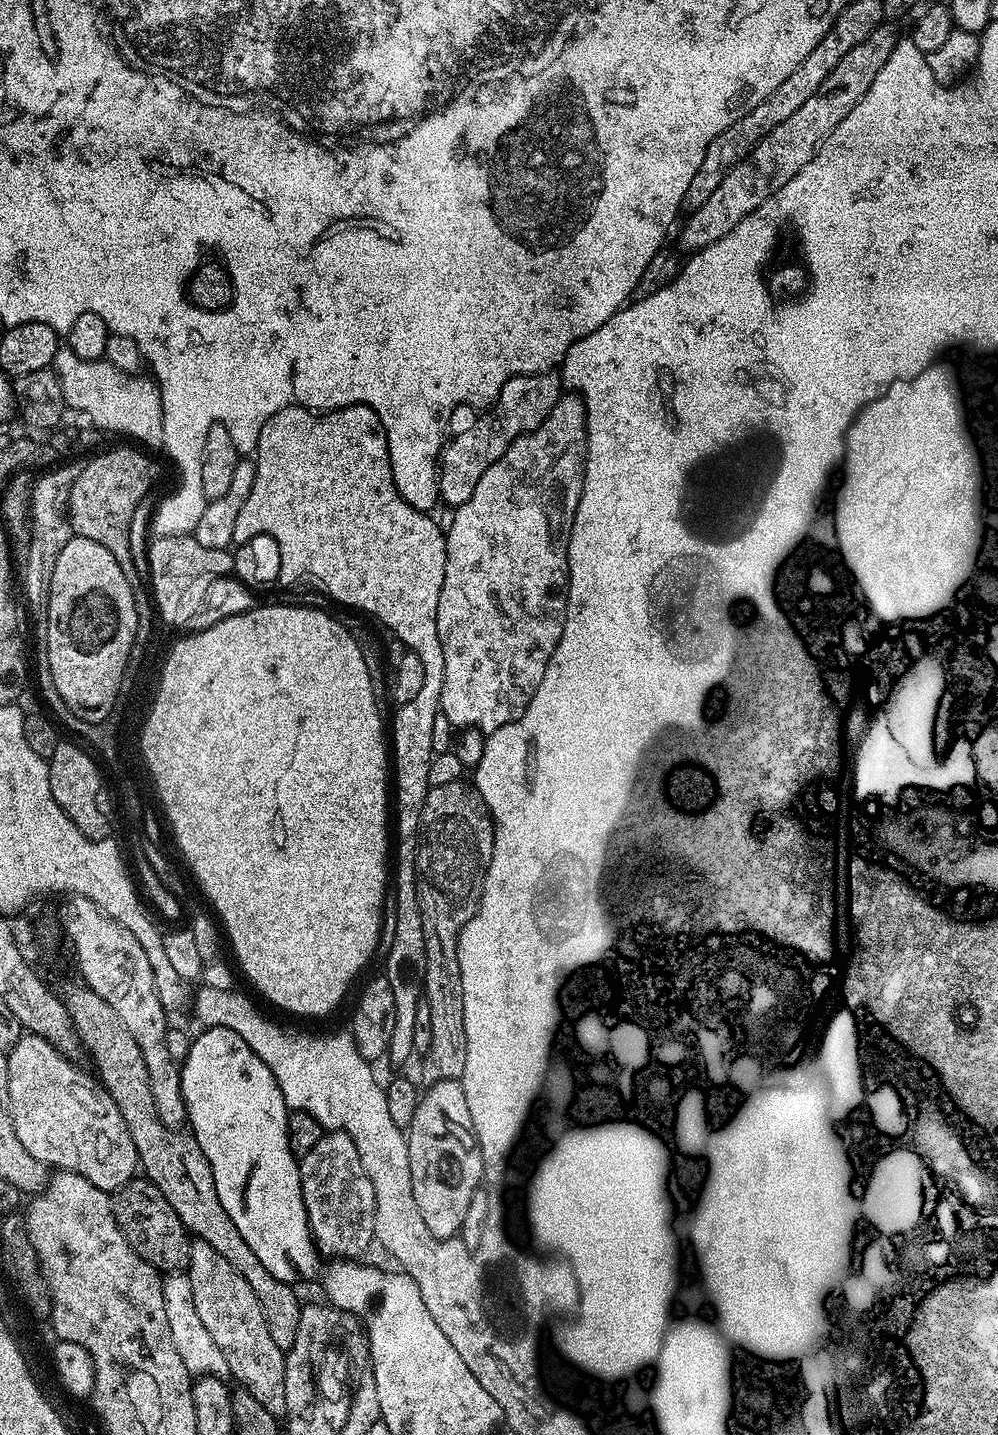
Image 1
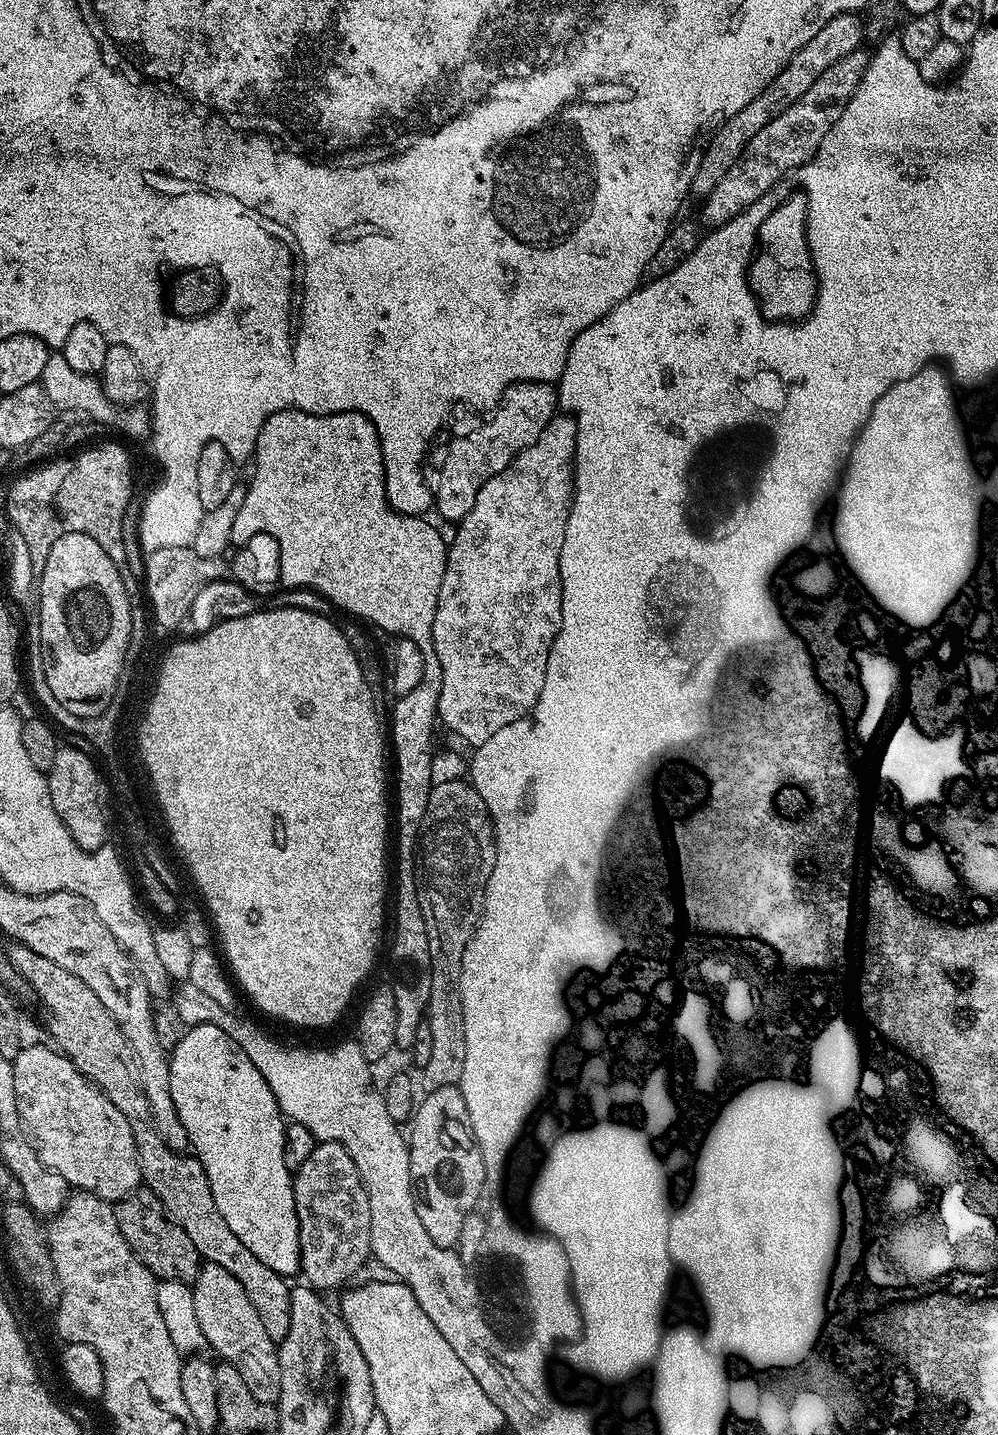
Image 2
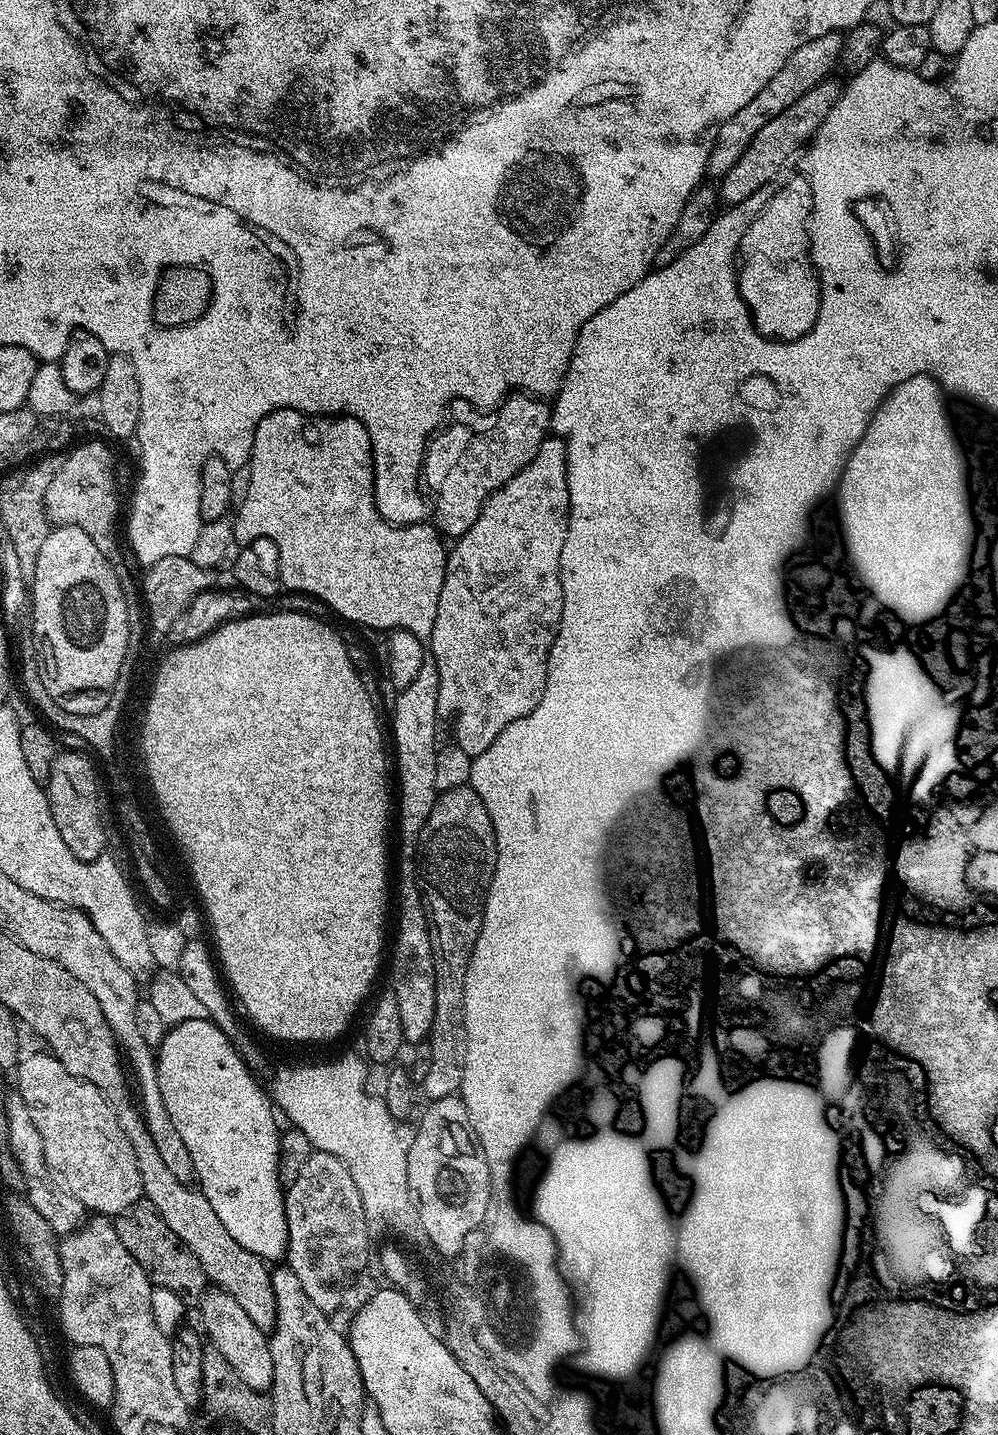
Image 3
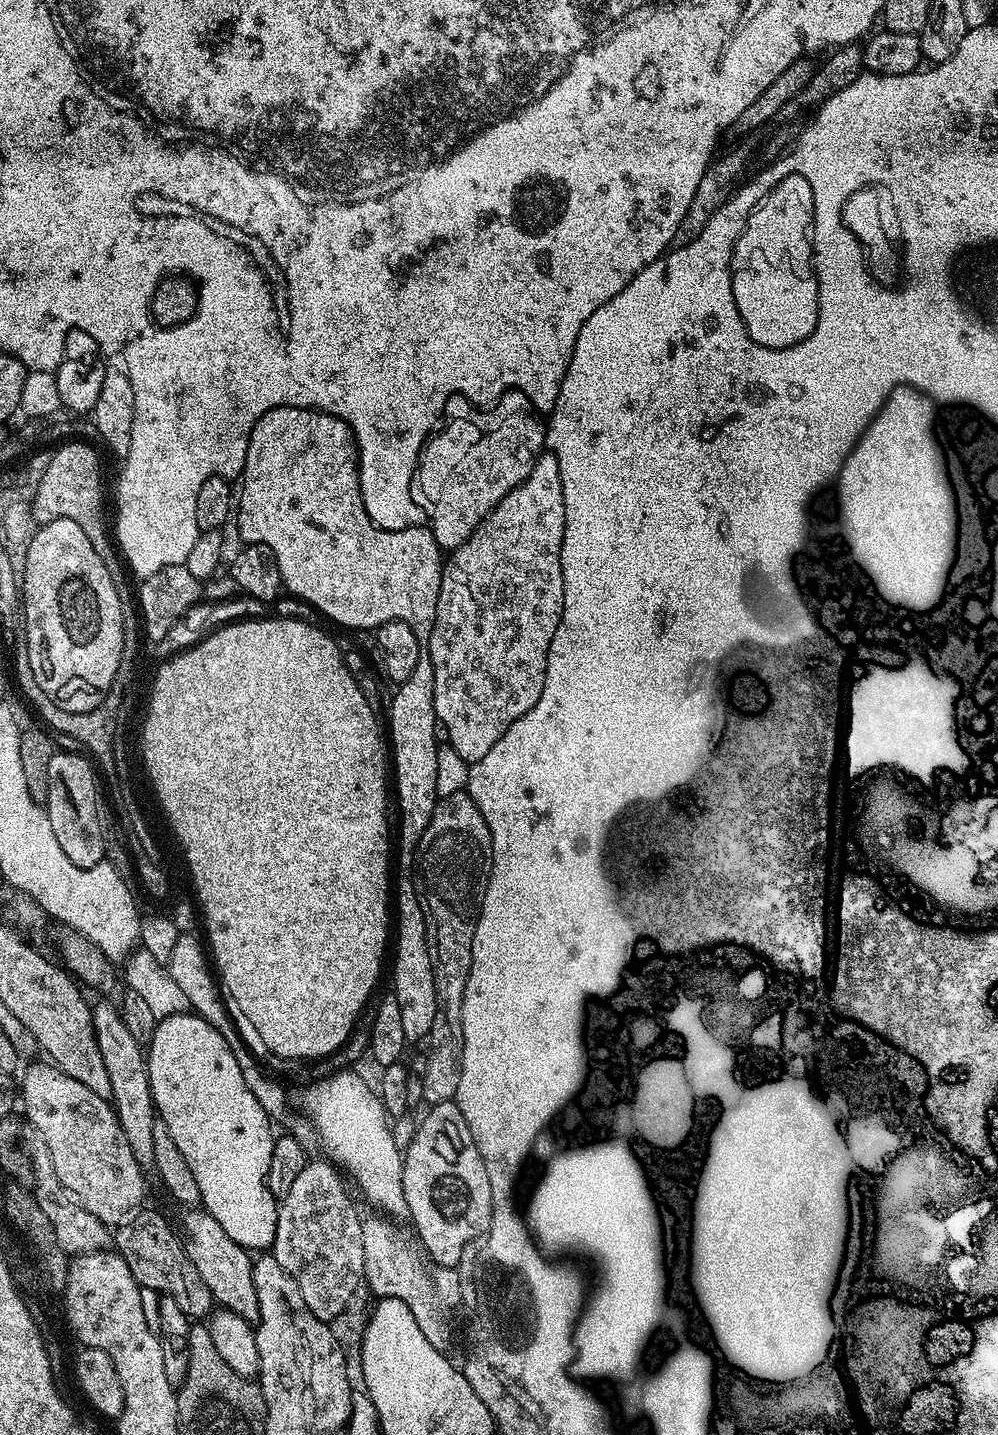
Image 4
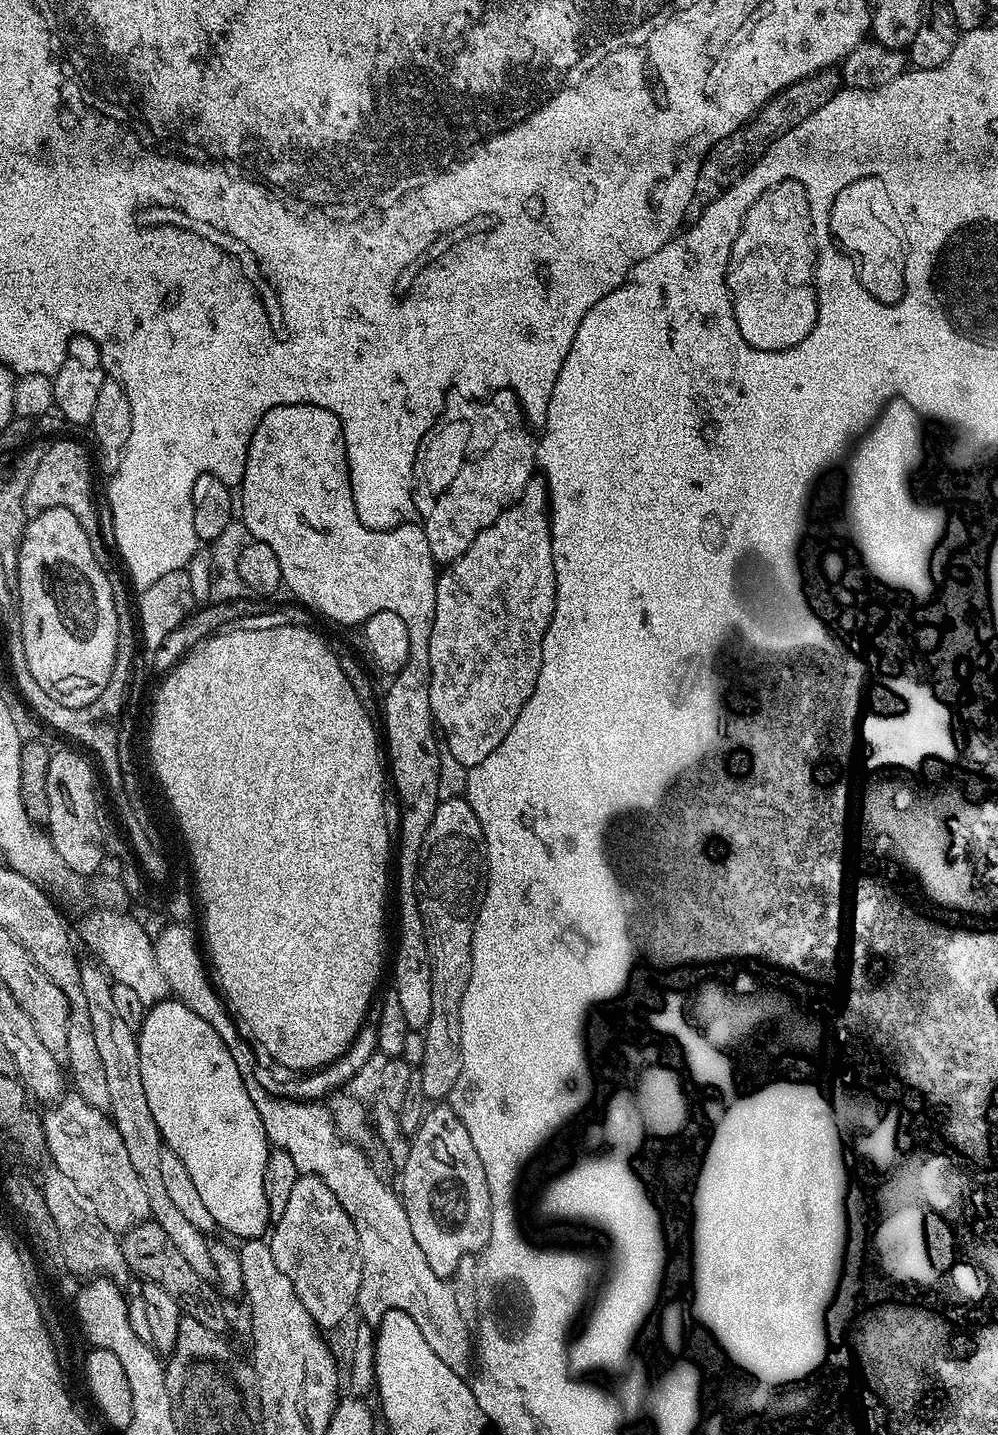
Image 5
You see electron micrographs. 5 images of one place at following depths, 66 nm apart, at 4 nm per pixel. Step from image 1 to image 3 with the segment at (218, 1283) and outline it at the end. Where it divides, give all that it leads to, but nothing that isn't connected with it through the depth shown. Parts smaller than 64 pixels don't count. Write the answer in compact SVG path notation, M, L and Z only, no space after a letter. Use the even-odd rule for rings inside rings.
M213 1287L205 1291L198 1301L198 1307L207 1343L218 1354L222 1354L222 1358L226 1358L230 1366L234 1366L234 1374L238 1374L238 1378L242 1378L242 1382L246 1382L250 1390L267 1393L272 1386L274 1360L270 1358L269 1337L265 1332L258 1330L258 1326L254 1326L254 1321L246 1315L246 1310L242 1310L242 1306L238 1306L238 1302L234 1302L234 1298L230 1298L230 1294L226 1294L221 1288Z

